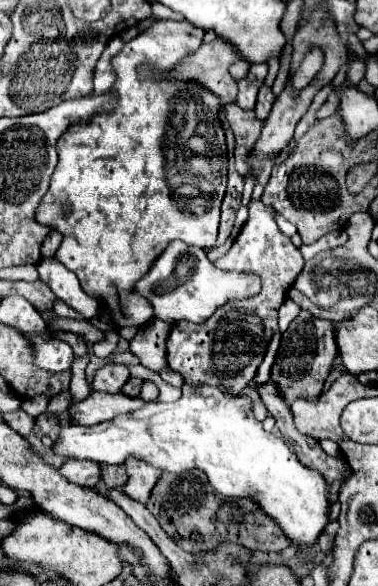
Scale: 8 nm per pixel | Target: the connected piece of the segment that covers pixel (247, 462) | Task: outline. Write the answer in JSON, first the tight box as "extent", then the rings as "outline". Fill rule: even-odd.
{"extent":[55,385,329,545],"outline":[[[183,385],[181,399],[173,403],[151,401],[135,413],[115,417],[113,421],[93,427],[71,425],[63,427],[55,441],[55,451],[67,457],[91,459],[97,463],[123,463],[129,455],[135,455],[163,471],[183,473],[189,469],[201,469],[207,473],[209,483],[225,497],[251,497],[259,507],[271,515],[283,531],[297,545],[311,545],[329,523],[329,485],[323,476],[313,469],[302,466],[293,450],[282,438],[269,435],[263,425],[253,417],[251,401],[247,395],[233,395],[211,385]]]}

